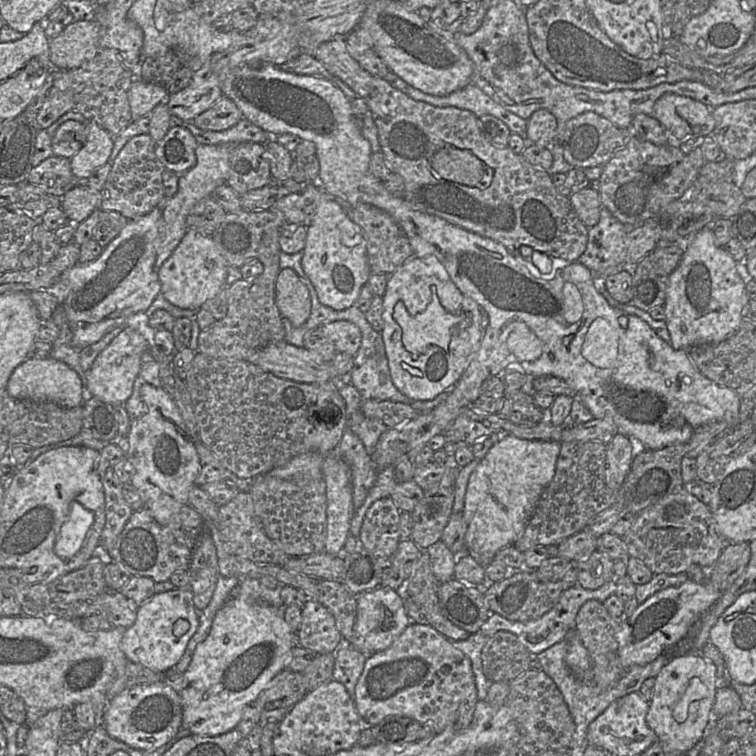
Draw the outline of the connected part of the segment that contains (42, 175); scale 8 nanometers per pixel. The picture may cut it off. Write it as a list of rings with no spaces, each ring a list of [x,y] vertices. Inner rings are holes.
[[[61,156],[49,157],[32,167],[26,181],[40,185],[47,194],[58,197],[81,182],[71,170],[70,159]]]

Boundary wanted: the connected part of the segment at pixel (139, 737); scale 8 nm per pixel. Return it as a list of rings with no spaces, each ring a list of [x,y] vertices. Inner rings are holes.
[[[169,682],[134,686],[108,701],[103,726],[109,736],[132,748],[144,751],[156,750],[172,740],[182,726],[179,693]]]

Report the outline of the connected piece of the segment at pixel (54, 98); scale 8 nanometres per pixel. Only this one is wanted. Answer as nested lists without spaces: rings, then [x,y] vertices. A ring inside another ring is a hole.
[[[99,48],[97,54],[78,68],[60,69],[55,87],[37,114],[40,130],[52,125],[69,111],[80,112],[87,120],[96,122],[116,137],[132,122],[129,90],[134,76],[120,52],[114,48]]]

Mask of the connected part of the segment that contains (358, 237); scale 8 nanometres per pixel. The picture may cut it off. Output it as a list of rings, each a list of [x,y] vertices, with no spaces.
[[[312,183],[308,184],[302,193],[307,199],[307,204],[315,204],[316,213],[312,224],[307,228],[301,266],[312,283],[321,304],[334,310],[345,310],[355,303],[362,287],[367,283],[371,275],[367,258],[366,237],[362,229],[353,222],[335,201],[336,196],[327,193],[324,189],[319,190]]]

